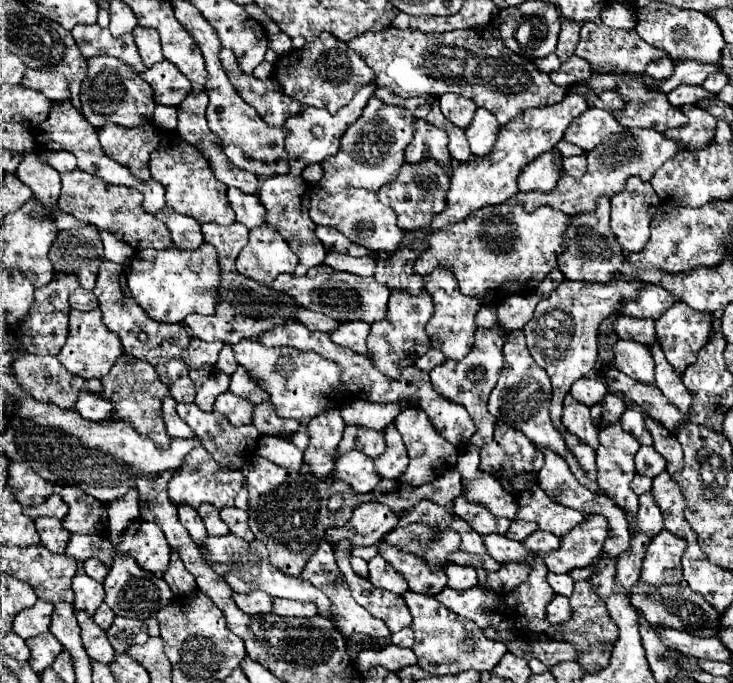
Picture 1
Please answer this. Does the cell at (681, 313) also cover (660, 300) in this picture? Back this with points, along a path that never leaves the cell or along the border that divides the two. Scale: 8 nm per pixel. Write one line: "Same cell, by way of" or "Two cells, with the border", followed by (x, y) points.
Two cells, with the border (656, 321), (659, 320), (659, 318), (669, 308), (671, 308), (673, 304), (676, 304), (678, 301), (681, 300)

